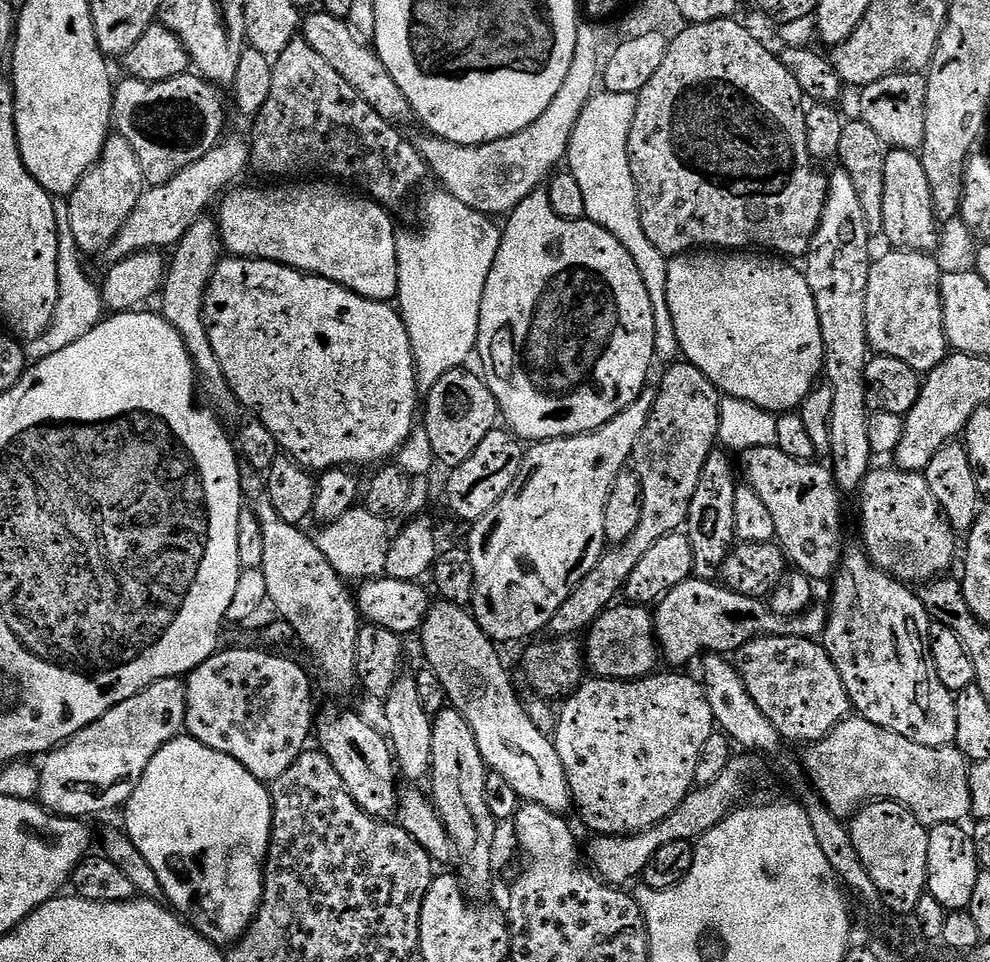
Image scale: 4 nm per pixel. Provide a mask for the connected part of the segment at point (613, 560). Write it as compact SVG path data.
M676 362L665 368L668 369L665 370L664 377L660 380L660 389L655 389L654 392L650 418L646 422L646 426L642 426L642 434L638 434L636 445L632 451L631 463L636 464L634 474L640 479L640 521L638 526L634 530L634 534L630 534L623 545L615 545L607 549L600 556L600 560L594 568L573 587L567 602L556 612L549 624L549 633L554 633L555 637L570 638L579 635L580 631L583 633L589 629L595 619L617 599L617 597L615 598L616 594L621 593L631 571L644 554L664 535L679 532L685 527L691 498L694 496L699 475L702 474L703 464L717 443L722 396L718 389L708 381L706 374L702 374L702 370L698 370L693 364Z

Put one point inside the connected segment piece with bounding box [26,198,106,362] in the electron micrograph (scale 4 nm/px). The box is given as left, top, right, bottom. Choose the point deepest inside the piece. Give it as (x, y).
(80, 309)

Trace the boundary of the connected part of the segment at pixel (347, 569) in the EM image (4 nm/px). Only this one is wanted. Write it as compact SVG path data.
M355 506L334 522L321 527L320 534L316 534L314 539L322 554L326 555L331 568L341 579L348 582L379 579L385 575L387 552L394 536L394 530L391 530L389 524L389 521L374 516L367 508Z

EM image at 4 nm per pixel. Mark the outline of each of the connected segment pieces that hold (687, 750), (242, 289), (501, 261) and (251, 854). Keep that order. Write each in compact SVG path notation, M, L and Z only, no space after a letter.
M672 672L666 673L665 676L658 675L651 674L643 679L634 680L592 678L590 681L589 679L581 683L580 687L563 701L564 709L559 709L554 733L558 758L562 758L562 766L568 779L568 789L572 792L572 804L580 811L585 826L593 828L593 833L601 836L631 836L633 832L645 832L646 829L661 824L688 797L693 787L692 779L696 776L696 767L702 762L703 747L714 731L714 721L704 693L704 685L699 679L691 680L688 676L675 676Z
M224 258L214 270L212 281L204 295L204 321L210 334L210 346L214 346L214 354L218 354L222 374L226 374L226 382L230 382L230 390L234 390L236 399L251 415L265 424L279 447L306 469L343 469L345 466L354 466L352 464L379 465L384 462L379 460L384 460L387 456L388 459L395 457L412 429L417 427L418 405L421 403L422 393L416 385L416 363L412 343L404 319L391 303L367 300L357 292L351 292L341 284L335 284L333 280L314 276L310 272L300 272L296 268L287 268L285 264L275 264L273 260Z
M537 190L530 193L523 202L512 209L507 217L508 225L503 225L500 233L498 254L494 258L494 266L490 270L490 278L486 278L486 290L482 294L482 310L480 311L480 325L476 339L476 352L480 364L484 367L482 379L494 394L499 415L527 442L542 440L557 440L563 436L577 436L579 432L592 432L598 426L610 422L623 408L627 408L641 392L645 391L648 380L648 367L654 364L656 347L656 327L654 326L654 306L650 302L650 294L646 290L646 282L642 282L642 274L638 274L638 266L634 266L634 258L602 226L592 220L567 220L559 216L552 209L552 200L544 193Z
M181 734L150 758L150 766L146 766L122 815L123 831L146 858L150 870L158 874L164 900L213 944L235 944L251 926L264 893L264 861L272 837L272 794L265 781L254 778L234 758Z

